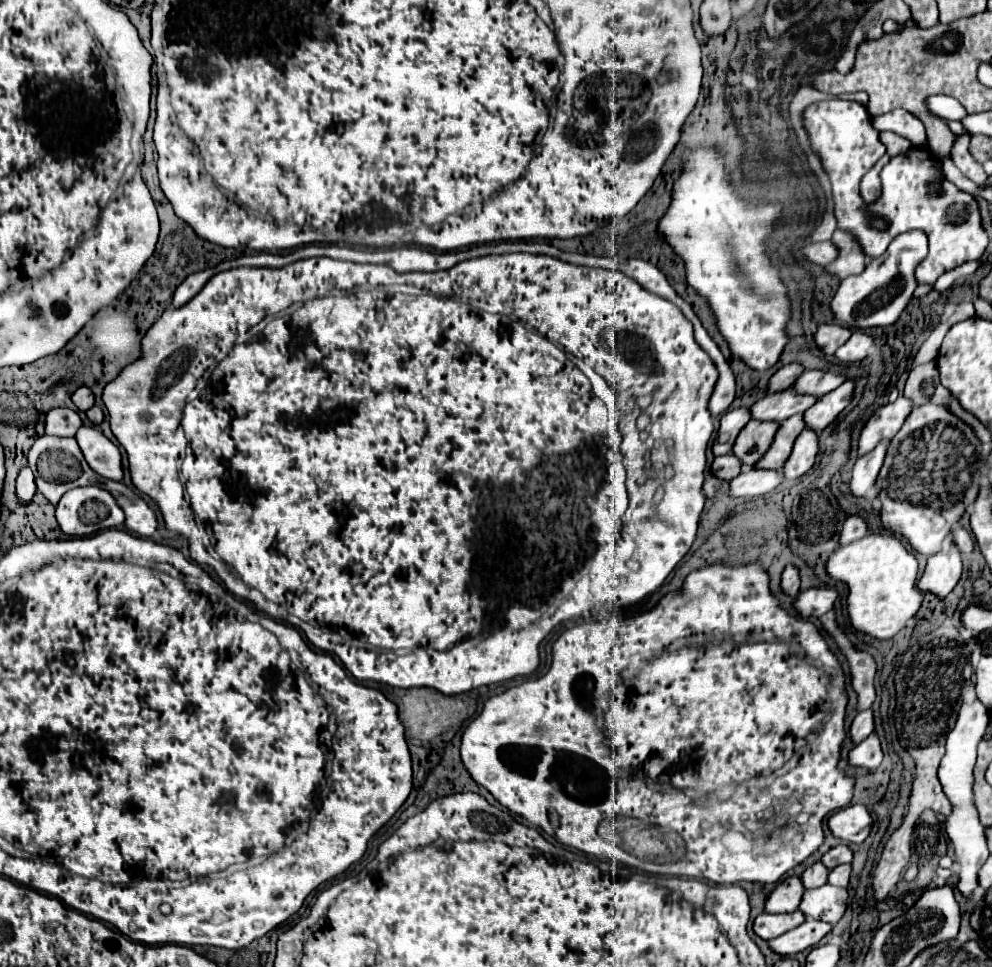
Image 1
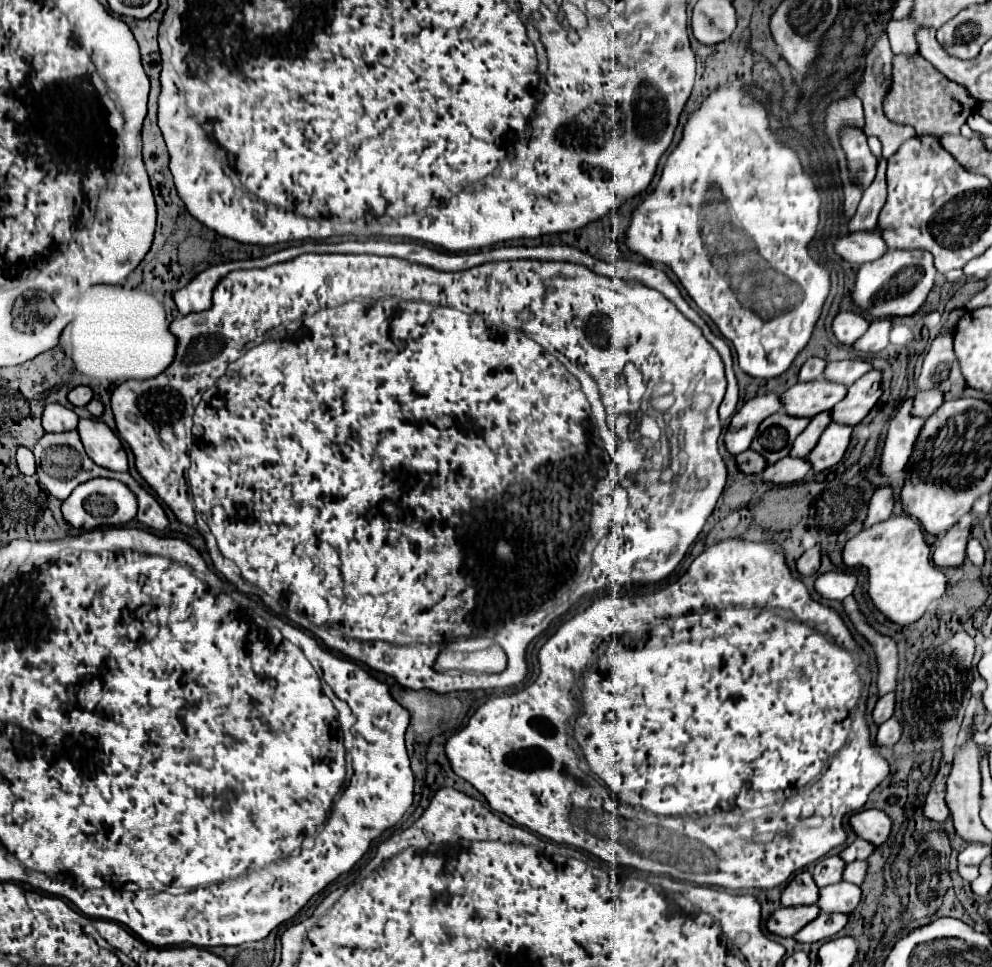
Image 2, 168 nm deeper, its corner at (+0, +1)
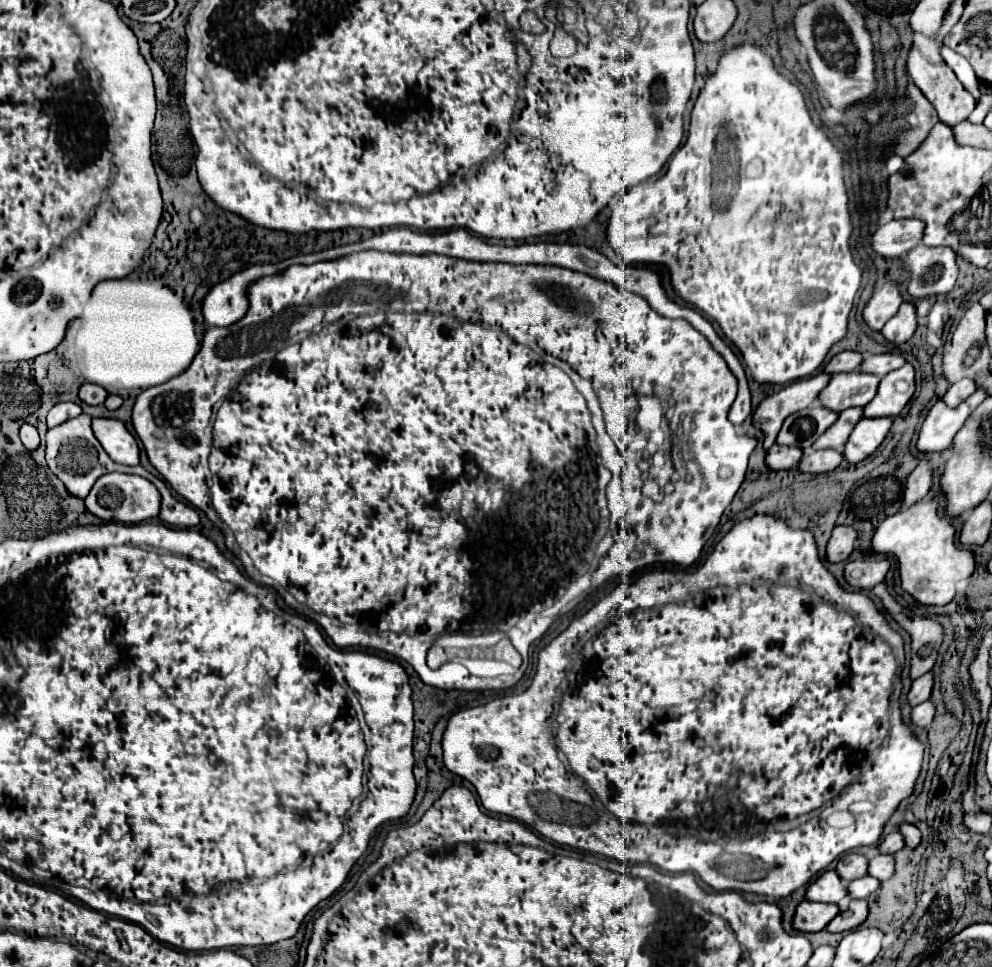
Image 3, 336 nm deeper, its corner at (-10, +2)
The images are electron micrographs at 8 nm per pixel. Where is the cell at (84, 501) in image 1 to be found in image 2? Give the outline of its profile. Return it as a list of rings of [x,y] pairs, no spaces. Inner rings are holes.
[[[96,478],[80,484],[74,492],[62,502],[64,520],[76,530],[94,530],[102,526],[122,526],[136,516],[136,496],[128,490],[126,484],[108,478]]]

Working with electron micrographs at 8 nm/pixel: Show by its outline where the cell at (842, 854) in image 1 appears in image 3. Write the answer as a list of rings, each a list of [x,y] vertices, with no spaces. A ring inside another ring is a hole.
[[[892,833],[878,845],[878,851],[880,853],[896,853],[896,851],[900,851],[904,847],[906,847],[904,845],[904,835],[902,833]]]

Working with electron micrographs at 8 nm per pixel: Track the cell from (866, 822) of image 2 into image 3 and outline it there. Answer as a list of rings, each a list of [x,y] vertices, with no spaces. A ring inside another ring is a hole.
[[[904,823],[904,825],[900,827],[900,833],[904,835],[906,845],[908,845],[908,847],[912,847],[912,849],[916,849],[916,847],[922,843],[922,833],[920,833],[920,831],[918,831],[914,825]]]

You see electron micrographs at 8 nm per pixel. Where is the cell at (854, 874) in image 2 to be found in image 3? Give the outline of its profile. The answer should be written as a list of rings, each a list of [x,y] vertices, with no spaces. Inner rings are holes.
[[[876,855],[868,863],[868,875],[886,881],[894,875],[894,855]]]

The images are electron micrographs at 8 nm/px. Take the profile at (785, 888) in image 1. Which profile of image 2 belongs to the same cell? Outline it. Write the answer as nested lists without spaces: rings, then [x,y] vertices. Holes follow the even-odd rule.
[[[808,870],[798,872],[788,886],[782,890],[780,902],[782,906],[800,906],[800,904],[816,904],[818,900],[818,886],[812,880]]]

